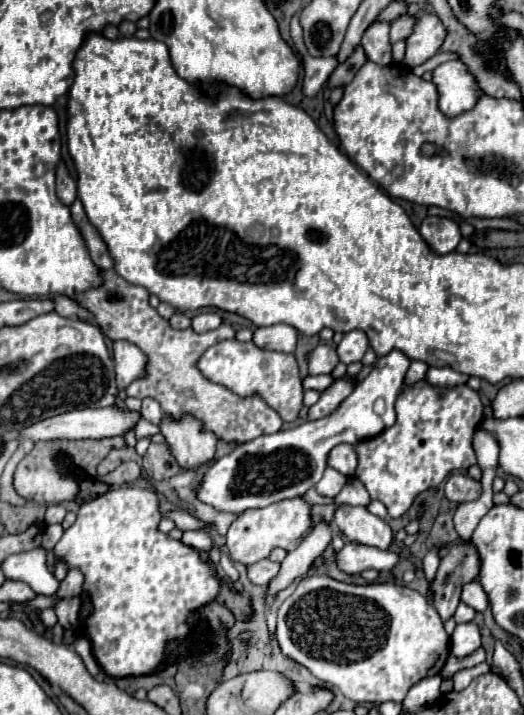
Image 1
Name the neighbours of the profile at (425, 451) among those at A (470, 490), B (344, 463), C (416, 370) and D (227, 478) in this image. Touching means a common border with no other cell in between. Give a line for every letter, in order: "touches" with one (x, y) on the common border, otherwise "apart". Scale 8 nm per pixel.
A: touches (451, 474)
B: touches (358, 459)
C: touches (414, 384)
D: touches (387, 427)

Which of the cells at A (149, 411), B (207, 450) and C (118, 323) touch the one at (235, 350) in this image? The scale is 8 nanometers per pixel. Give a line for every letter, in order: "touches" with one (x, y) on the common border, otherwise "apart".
A: apart
B: apart
C: touches (230, 389)

